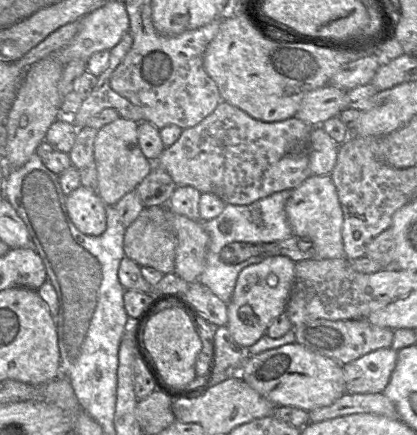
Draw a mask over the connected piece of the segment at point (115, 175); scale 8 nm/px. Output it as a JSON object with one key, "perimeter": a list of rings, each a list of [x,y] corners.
{"perimeter":[[[118,118],[98,130],[94,141],[94,159],[98,174],[97,193],[106,205],[114,206],[124,195],[136,187],[154,168],[155,163],[142,153],[138,143],[138,124]]]}

